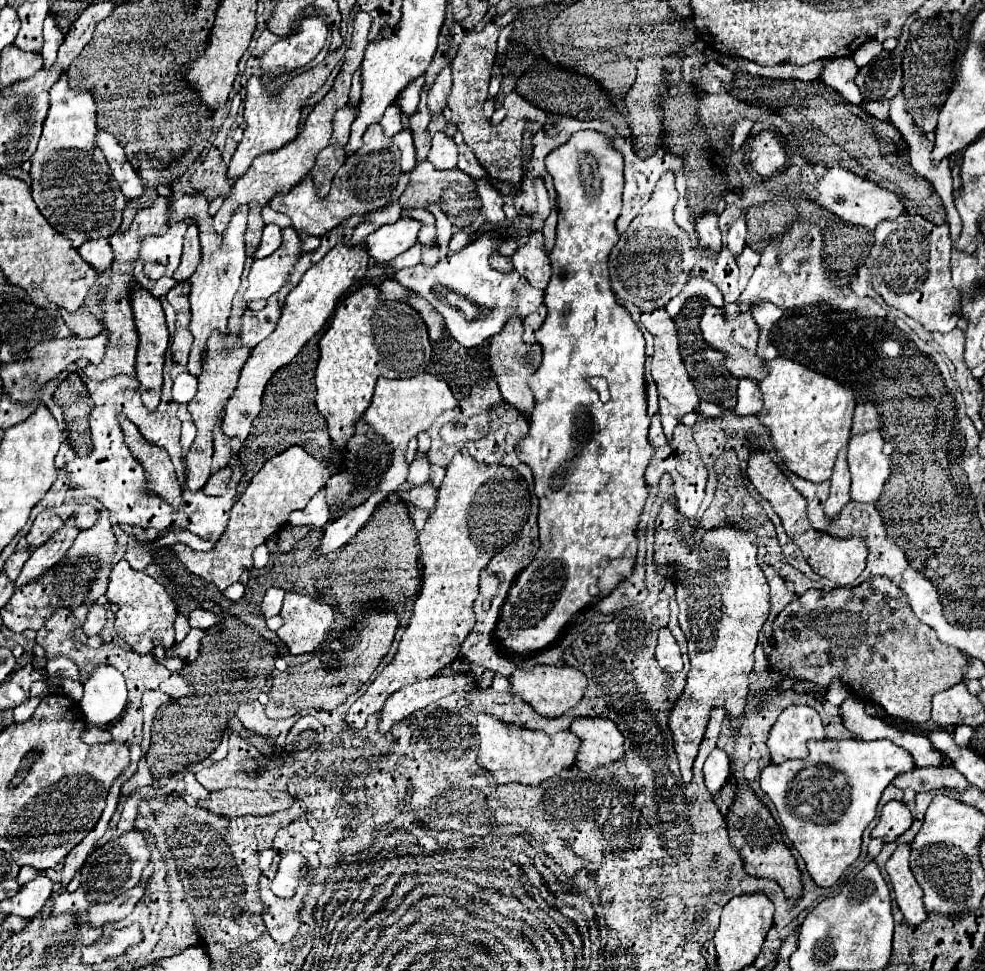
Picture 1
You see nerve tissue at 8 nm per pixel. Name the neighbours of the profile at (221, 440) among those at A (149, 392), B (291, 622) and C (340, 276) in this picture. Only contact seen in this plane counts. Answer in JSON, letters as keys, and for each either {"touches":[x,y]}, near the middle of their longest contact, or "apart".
{"A":"apart","B":"apart","C":{"touches":[222,430]}}

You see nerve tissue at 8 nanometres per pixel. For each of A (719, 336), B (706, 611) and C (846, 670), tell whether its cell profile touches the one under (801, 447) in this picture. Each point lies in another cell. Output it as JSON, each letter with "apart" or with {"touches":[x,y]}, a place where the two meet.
{"A":{"touches":[766,373]},"B":"apart","C":"apart"}

